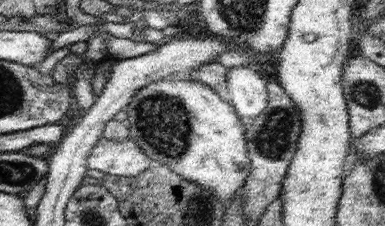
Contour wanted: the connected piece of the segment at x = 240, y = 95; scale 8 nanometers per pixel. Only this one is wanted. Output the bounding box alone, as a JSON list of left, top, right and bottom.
[226,67,268,130]

